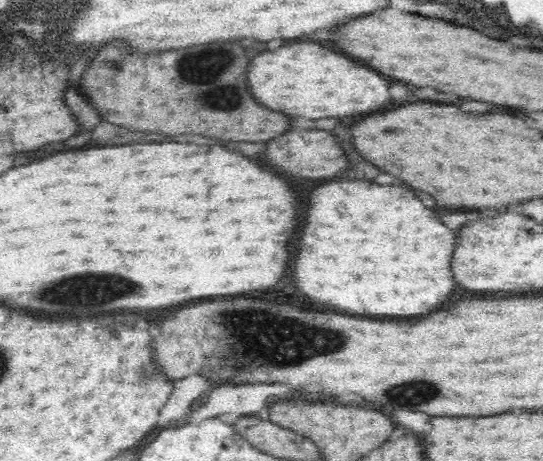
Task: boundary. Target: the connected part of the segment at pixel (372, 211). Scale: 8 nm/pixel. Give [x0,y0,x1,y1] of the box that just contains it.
[294,180,456,316]

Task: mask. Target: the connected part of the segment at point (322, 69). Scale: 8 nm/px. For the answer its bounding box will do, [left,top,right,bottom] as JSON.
[248,42,392,120]

